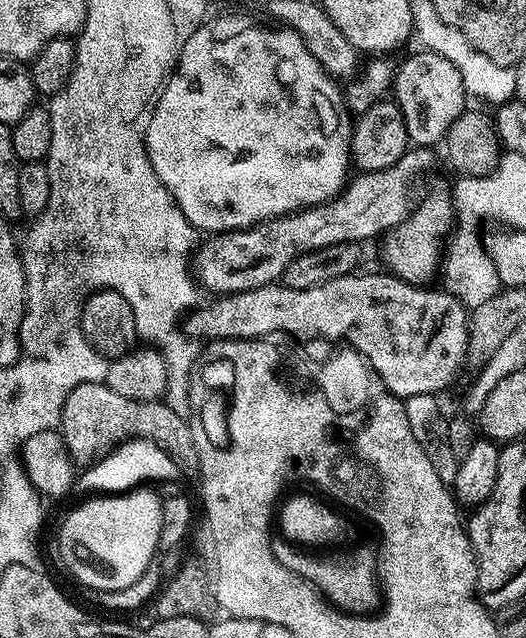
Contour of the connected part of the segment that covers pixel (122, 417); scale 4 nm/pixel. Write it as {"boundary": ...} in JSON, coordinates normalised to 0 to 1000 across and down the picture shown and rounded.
{"boundary":[[[163,594],[158,602],[135,613],[135,619],[127,619],[127,625],[116,639],[112,677],[116,687],[124,690],[131,718],[137,719],[141,730],[167,732],[179,729],[247,687],[276,687],[314,704],[346,737],[373,737],[376,734],[375,696],[371,694],[367,668],[357,658],[350,660],[325,636],[312,635],[310,630],[312,627],[306,625],[272,629],[259,621],[236,622],[219,613],[211,613],[207,605],[198,600],[183,603],[177,594]]]}

